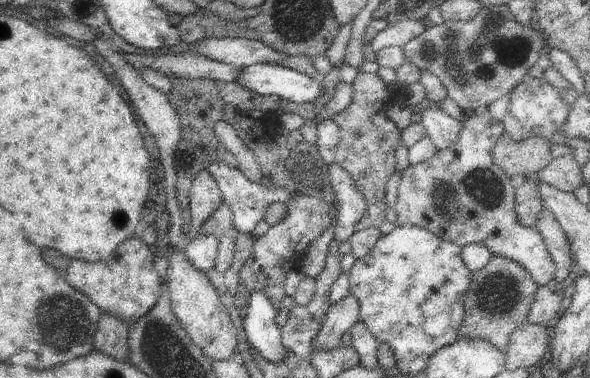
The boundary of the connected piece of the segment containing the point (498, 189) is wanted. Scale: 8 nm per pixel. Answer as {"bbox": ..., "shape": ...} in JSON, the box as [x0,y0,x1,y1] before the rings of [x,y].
{"bbox":[395,109,555,286],"shape":[[[483,109],[477,111],[475,114],[470,115],[462,123],[462,129],[458,133],[458,139],[455,143],[452,143],[447,149],[438,150],[434,153],[428,161],[418,163],[417,165],[409,165],[406,170],[403,171],[402,181],[400,181],[400,186],[398,187],[398,199],[396,199],[395,209],[398,214],[398,219],[396,219],[395,226],[400,225],[416,225],[419,227],[424,227],[428,229],[435,237],[439,239],[444,239],[449,243],[456,243],[461,249],[466,245],[471,245],[472,243],[484,244],[488,247],[489,251],[492,251],[493,255],[500,255],[508,257],[517,263],[520,263],[531,275],[531,277],[536,281],[538,286],[547,285],[555,277],[555,266],[553,260],[551,259],[550,253],[546,250],[542,235],[540,231],[537,231],[535,227],[525,227],[520,223],[515,211],[515,188],[511,183],[511,178],[506,174],[504,169],[498,167],[493,161],[493,150],[498,142],[498,139],[505,133],[504,125],[500,121],[496,121],[490,115],[490,113]]]}

